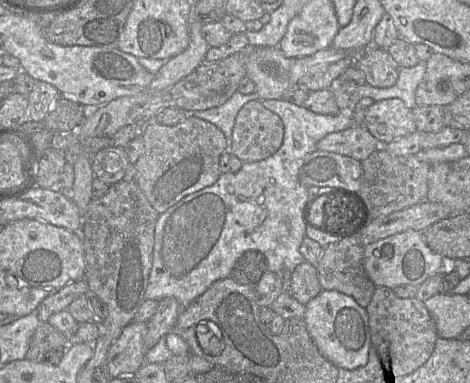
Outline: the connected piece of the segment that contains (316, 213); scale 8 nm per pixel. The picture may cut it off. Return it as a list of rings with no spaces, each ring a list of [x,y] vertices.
[[[330,192],[321,195],[310,207],[309,220],[325,227],[339,238],[355,237],[370,221],[367,207],[359,195]]]

